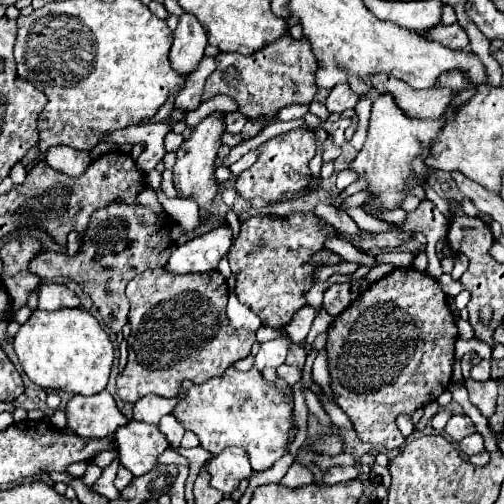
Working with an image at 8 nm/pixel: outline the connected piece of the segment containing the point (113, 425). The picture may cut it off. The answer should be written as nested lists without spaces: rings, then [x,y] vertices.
[[[105,390],[95,396],[73,396],[67,404],[67,428],[81,438],[107,438],[127,422]]]

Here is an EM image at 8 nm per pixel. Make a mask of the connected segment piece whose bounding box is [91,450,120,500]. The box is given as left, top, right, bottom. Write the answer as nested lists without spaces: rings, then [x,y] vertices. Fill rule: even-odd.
[[[111,450],[111,452],[115,454],[113,464],[111,464],[111,466],[107,466],[107,468],[101,472],[99,480],[91,486],[91,490],[93,490],[93,492],[97,492],[97,494],[105,496],[107,500],[115,500],[115,498],[119,496],[119,490],[113,486],[113,480],[115,480],[115,476],[117,476],[117,468],[119,468],[120,465],[119,453],[117,450]]]

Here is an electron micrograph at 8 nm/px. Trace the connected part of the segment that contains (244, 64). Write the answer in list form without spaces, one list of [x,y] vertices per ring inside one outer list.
[[[289,32],[277,38],[275,42],[263,46],[251,56],[243,54],[231,54],[221,52],[217,54],[217,70],[207,78],[203,100],[209,100],[217,94],[227,94],[239,104],[239,112],[245,114],[245,118],[269,118],[269,122],[275,122],[277,110],[299,104],[299,102],[311,102],[317,86],[315,86],[315,72],[317,72],[317,58],[311,52],[311,42],[301,36],[295,40]]]

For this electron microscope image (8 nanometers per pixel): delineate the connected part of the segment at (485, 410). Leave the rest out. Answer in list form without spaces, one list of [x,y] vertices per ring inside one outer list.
[[[471,376],[465,378],[465,386],[469,390],[469,400],[473,402],[473,406],[477,406],[481,410],[481,414],[485,418],[489,418],[495,410],[495,398],[497,398],[497,382],[495,380],[485,380],[485,382],[477,382]]]

